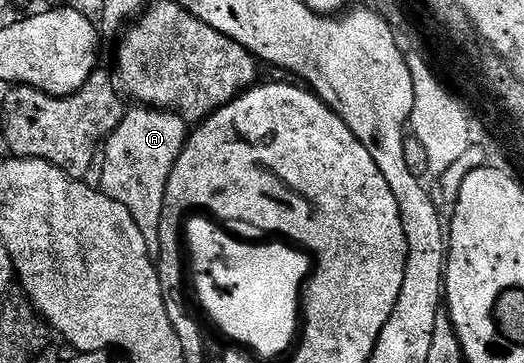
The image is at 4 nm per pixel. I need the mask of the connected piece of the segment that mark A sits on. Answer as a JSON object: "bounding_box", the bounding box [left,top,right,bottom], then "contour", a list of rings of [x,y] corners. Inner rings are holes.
{"bounding_box":[101,105,189,257],"contour":[[[142,105],[128,110],[123,119],[117,125],[117,129],[105,140],[106,164],[101,173],[101,190],[113,201],[121,201],[129,213],[133,213],[133,221],[137,221],[137,229],[141,229],[141,237],[145,237],[145,249],[152,257],[159,253],[159,226],[161,225],[161,213],[165,205],[165,189],[169,181],[169,173],[173,173],[173,165],[177,157],[183,152],[183,146],[187,143],[189,124],[180,115],[172,111],[156,111]]]}

